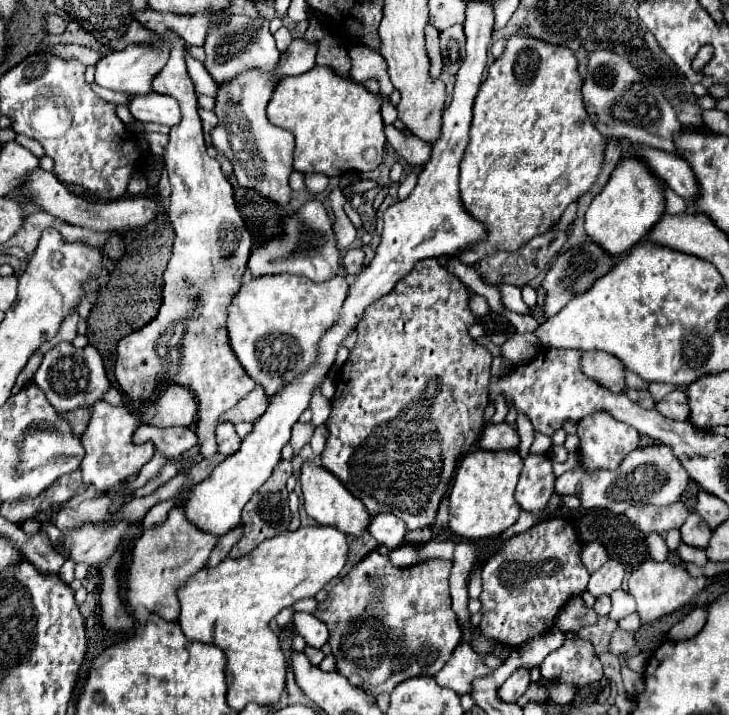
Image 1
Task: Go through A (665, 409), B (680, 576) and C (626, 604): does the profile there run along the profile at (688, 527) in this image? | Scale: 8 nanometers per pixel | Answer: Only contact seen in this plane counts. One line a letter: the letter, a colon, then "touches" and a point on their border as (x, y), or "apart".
A: apart
B: apart
C: apart

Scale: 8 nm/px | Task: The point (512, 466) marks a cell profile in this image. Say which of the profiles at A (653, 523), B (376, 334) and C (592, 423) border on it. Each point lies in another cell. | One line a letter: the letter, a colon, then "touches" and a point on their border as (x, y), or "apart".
A: apart
B: touches (458, 463)
C: apart

